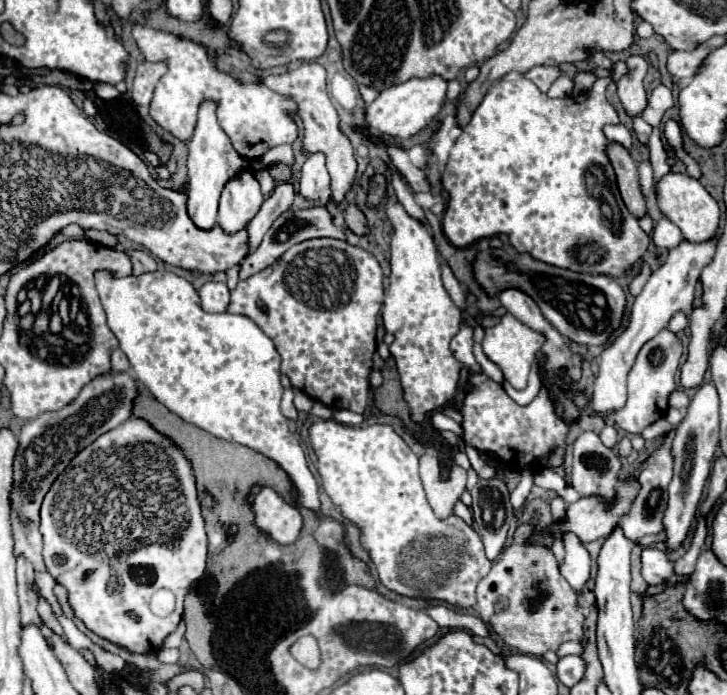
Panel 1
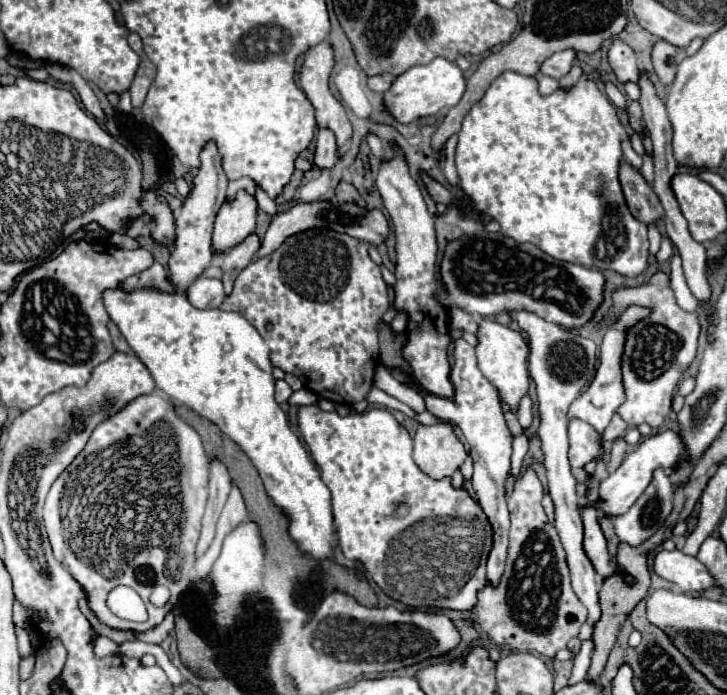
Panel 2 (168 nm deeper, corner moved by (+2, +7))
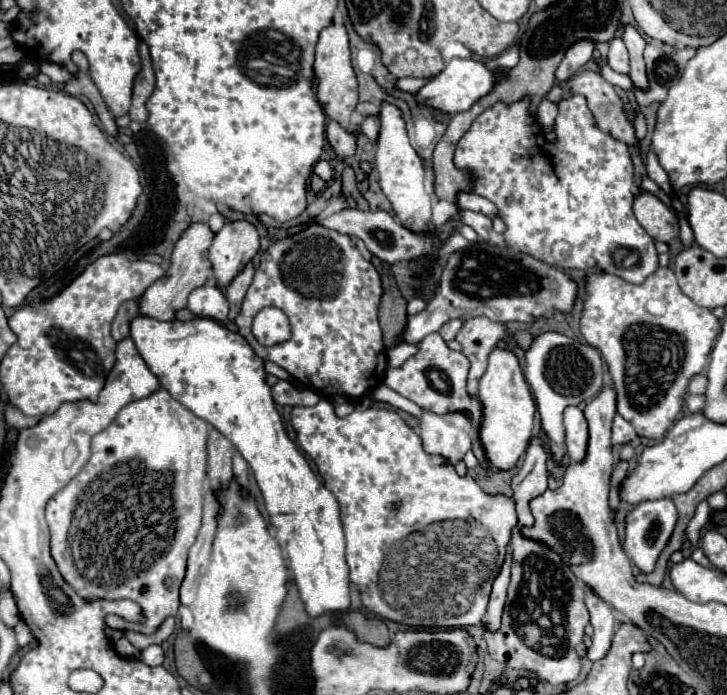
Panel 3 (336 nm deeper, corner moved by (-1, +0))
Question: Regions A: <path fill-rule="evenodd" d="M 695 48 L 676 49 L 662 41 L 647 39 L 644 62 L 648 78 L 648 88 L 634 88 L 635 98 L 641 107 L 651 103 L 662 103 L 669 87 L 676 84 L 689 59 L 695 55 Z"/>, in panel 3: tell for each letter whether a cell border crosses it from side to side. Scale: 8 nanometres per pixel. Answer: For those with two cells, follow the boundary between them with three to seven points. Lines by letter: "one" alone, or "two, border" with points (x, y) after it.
A: one

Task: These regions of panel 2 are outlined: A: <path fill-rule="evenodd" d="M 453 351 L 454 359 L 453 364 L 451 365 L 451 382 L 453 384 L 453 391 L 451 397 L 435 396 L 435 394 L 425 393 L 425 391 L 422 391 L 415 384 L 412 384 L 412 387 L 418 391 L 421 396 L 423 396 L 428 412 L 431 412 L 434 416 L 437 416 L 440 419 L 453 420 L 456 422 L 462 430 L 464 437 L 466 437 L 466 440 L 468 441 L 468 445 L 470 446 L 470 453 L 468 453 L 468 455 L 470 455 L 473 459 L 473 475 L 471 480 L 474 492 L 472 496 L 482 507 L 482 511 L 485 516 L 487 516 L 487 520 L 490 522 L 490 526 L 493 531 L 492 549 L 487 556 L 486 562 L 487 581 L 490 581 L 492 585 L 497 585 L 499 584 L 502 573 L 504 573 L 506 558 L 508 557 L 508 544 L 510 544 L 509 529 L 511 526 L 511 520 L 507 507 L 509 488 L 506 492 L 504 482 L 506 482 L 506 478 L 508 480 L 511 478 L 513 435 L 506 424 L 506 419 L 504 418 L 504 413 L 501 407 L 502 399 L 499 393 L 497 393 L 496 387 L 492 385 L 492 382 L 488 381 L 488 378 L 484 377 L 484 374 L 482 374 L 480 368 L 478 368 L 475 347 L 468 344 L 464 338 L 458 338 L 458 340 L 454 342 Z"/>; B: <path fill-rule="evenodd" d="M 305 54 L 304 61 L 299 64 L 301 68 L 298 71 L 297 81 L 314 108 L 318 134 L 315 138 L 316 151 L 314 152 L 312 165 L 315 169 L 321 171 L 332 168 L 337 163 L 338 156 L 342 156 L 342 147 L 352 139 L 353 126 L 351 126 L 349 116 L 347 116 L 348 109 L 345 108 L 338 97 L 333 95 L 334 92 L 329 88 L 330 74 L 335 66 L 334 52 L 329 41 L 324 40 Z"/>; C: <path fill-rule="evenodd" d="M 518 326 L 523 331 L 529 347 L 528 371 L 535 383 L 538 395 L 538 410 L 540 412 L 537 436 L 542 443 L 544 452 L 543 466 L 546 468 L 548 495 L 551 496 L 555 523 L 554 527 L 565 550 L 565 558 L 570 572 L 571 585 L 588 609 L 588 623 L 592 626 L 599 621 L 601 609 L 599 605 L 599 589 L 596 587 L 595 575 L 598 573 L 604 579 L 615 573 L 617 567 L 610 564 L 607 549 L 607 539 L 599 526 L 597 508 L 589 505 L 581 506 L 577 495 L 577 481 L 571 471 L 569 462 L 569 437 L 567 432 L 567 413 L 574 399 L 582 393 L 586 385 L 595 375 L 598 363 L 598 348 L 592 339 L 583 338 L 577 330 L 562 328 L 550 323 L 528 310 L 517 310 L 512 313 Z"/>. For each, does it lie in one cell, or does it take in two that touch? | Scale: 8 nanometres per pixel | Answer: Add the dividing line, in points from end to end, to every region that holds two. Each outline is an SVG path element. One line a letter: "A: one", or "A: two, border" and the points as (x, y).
A: one
B: two, border (317, 129), (323, 126), (334, 135), (336, 153), (338, 155)
C: two, border (582, 506), (580, 508), (580, 517), (583, 526), (583, 549), (597, 572)

